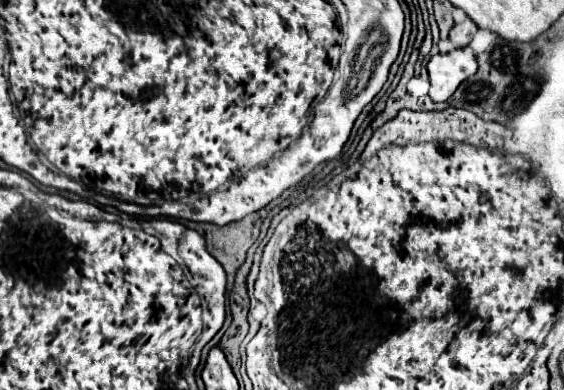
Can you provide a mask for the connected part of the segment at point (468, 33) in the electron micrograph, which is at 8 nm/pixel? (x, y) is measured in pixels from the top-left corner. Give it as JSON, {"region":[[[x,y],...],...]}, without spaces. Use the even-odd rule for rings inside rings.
{"region":[[[467,18],[463,24],[455,24],[451,28],[449,38],[451,38],[451,42],[453,42],[455,48],[465,48],[465,46],[469,46],[471,38],[475,36],[475,32],[477,32],[477,26],[473,24],[473,20]]]}

